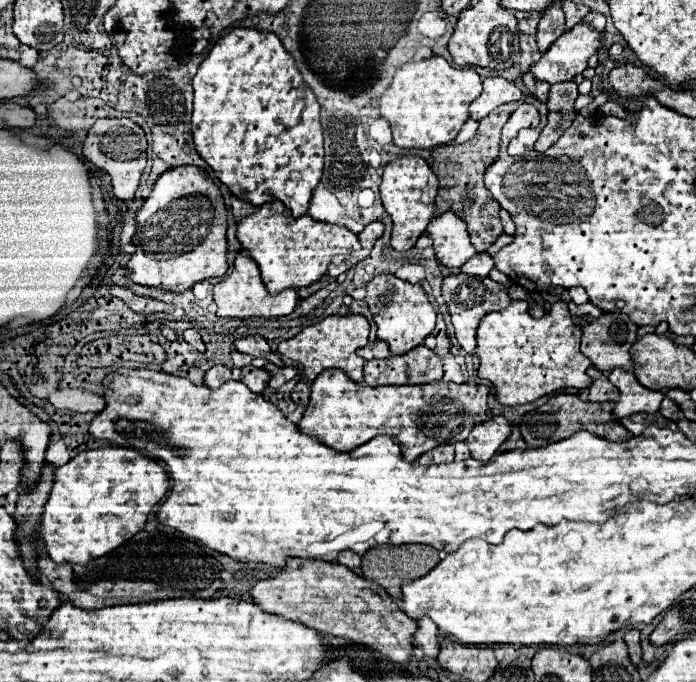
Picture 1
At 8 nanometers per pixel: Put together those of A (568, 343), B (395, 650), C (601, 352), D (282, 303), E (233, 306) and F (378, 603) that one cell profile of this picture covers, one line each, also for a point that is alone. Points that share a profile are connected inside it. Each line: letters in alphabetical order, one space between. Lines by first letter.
A
B F
C
D E

